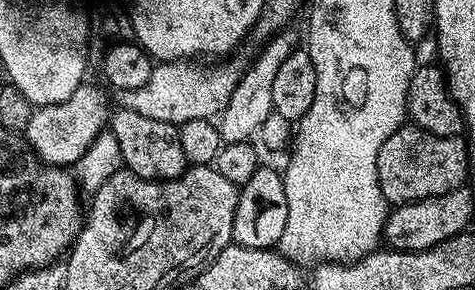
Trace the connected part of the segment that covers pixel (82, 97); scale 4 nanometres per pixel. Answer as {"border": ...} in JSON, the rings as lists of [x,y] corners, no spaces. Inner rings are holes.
{"border":[[[85,82],[78,90],[74,90],[74,94],[70,94],[70,98],[66,98],[66,102],[41,104],[33,111],[26,129],[26,144],[43,163],[53,166],[75,165],[80,155],[96,141],[100,133],[105,131],[110,120],[110,107],[108,108],[108,100],[104,97],[105,89],[100,88],[95,88],[91,82]]]}

